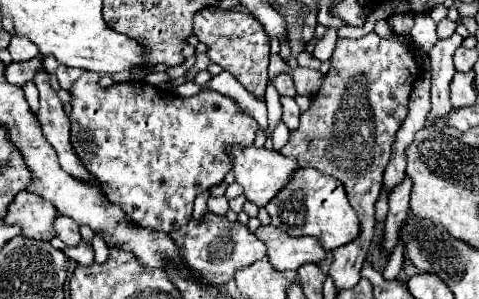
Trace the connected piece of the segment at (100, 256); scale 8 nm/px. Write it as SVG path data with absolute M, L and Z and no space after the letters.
M96 234L94 236L94 260L96 262L106 262L106 258L108 258L108 248L106 248L102 236Z

